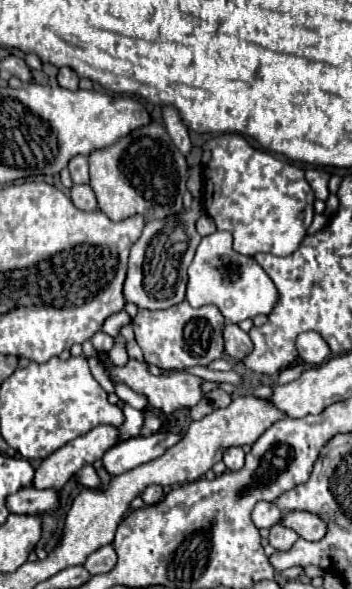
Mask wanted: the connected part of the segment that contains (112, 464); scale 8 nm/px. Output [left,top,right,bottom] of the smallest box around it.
[102,431,182,475]

